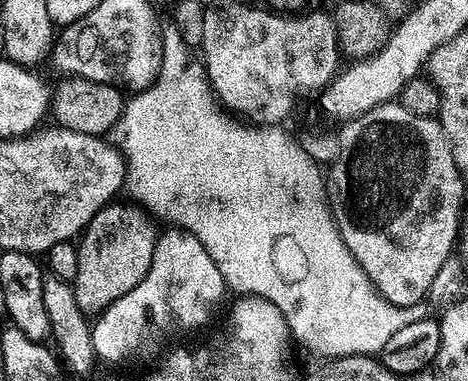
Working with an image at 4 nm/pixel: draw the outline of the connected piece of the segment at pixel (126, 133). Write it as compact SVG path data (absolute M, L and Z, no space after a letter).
M173 21L163 22L162 29L162 60L160 61L160 73L149 84L147 91L134 95L125 100L122 113L115 121L112 130L112 143L125 164L126 177L124 191L130 194L129 202L140 205L146 215L153 217L159 224L179 227L181 231L190 231L204 245L208 251L208 257L216 261L216 269L220 269L220 277L224 277L227 288L239 296L259 295L261 299L272 301L276 309L284 317L284 321L290 326L290 333L295 344L307 347L314 355L322 356L325 360L342 359L345 355L369 355L377 356L384 349L385 343L404 325L412 325L412 321L420 321L427 318L428 311L422 303L411 307L397 307L392 305L376 288L372 281L360 269L356 257L348 253L348 245L340 237L340 233L334 224L334 218L330 215L330 206L326 201L324 184L324 171L312 157L302 148L297 138L293 139L283 128L278 125L247 125L237 118L231 117L220 106L215 94L210 90L209 82L201 70L190 71L191 48L184 43L177 25Z

